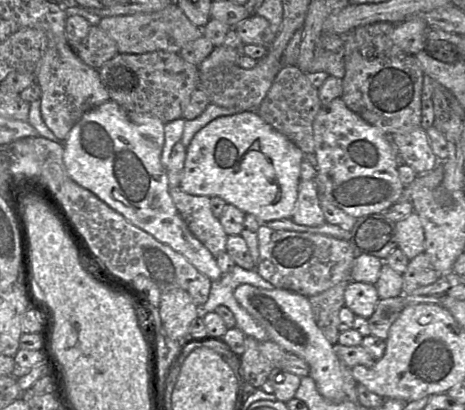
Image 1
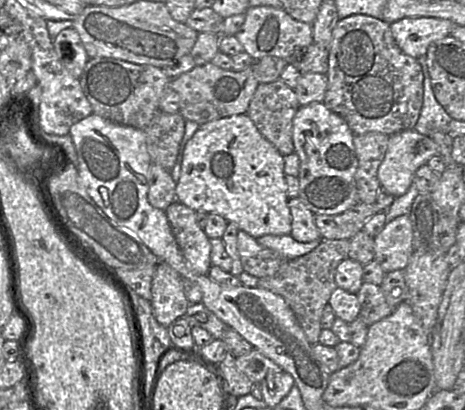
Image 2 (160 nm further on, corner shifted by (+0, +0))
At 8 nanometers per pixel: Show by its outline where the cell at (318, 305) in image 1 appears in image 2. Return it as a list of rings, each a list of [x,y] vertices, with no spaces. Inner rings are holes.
[[[323,239],[311,252],[284,261],[275,274],[258,279],[256,288],[269,290],[284,298],[311,344],[318,343],[322,330],[323,310],[328,305],[331,294],[337,288],[335,282],[336,268],[342,260],[347,258],[349,247],[350,240],[348,239]]]

